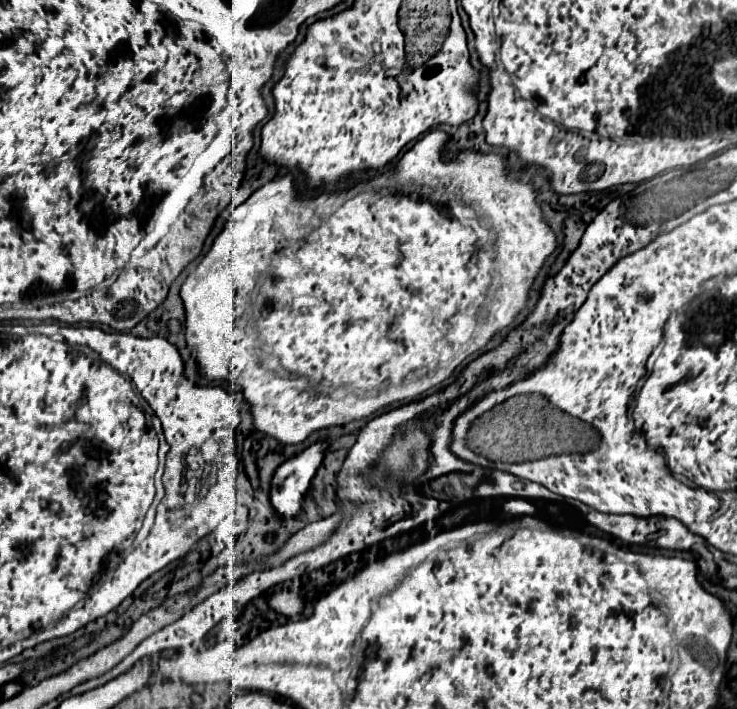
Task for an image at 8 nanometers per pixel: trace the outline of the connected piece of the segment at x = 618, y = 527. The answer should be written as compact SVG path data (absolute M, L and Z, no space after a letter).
M594 509L588 511L586 519L600 531L636 545L646 545L650 535L662 535L662 531L668 531L662 523L646 523L646 519L634 519L634 515L608 515Z

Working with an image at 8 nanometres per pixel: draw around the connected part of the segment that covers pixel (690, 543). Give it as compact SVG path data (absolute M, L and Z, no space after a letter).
M670 519L670 531L668 537L660 537L656 543L658 547L668 547L668 549L676 549L676 551L690 551L694 549L694 545L706 545L706 541L698 535L694 535L692 531L688 531L682 523L678 523L676 519Z

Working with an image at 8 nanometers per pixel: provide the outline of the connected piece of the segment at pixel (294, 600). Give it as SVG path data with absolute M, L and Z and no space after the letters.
M282 589L282 591L274 591L270 597L268 597L268 605L284 615L284 617L294 617L294 615L300 615L304 611L304 601L300 595L288 591L288 589Z

